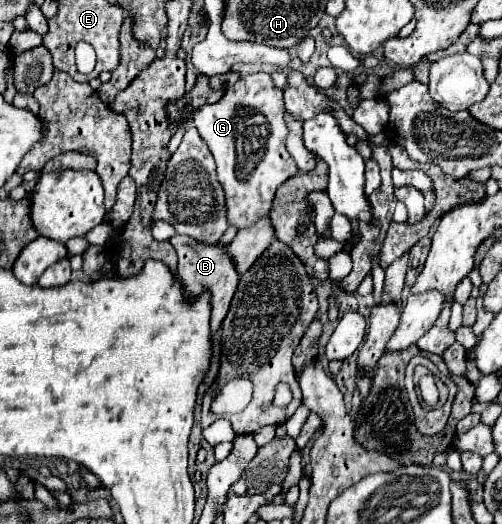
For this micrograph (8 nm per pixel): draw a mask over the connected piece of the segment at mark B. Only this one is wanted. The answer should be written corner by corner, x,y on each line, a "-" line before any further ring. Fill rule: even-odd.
182,234
172,236
170,242
178,254
178,274
180,274
180,280
184,282
186,294
196,296
196,294
200,294
202,288
208,288
212,292
212,316
214,316
212,318
212,332
216,332
228,312
230,300
232,300
236,286
240,282
240,274
236,270
236,264
232,262
232,258
228,256
228,250
226,250
228,244
216,242
214,246
208,246
206,242
196,242
196,240
190,240
188,236
182,236
-
216,288
218,288
218,292
216,292

